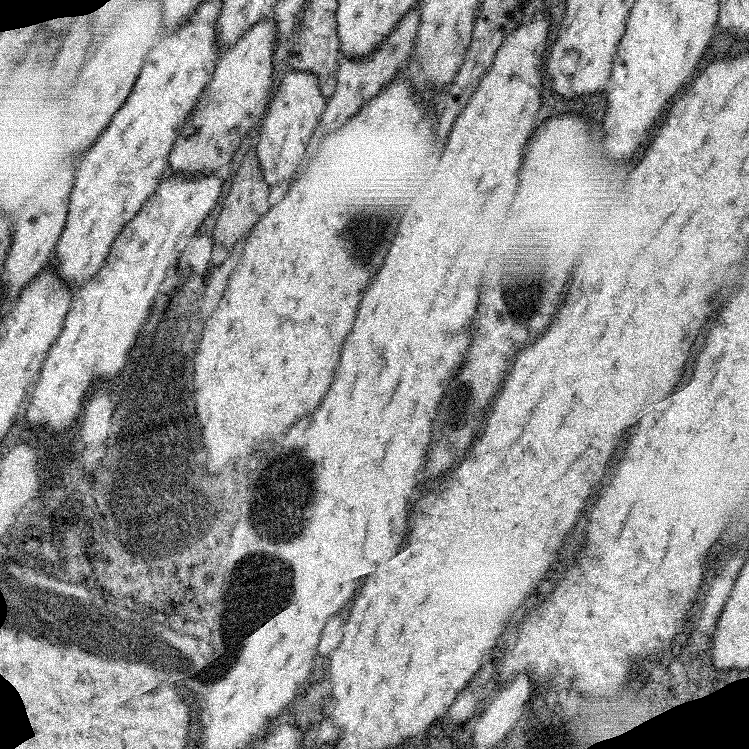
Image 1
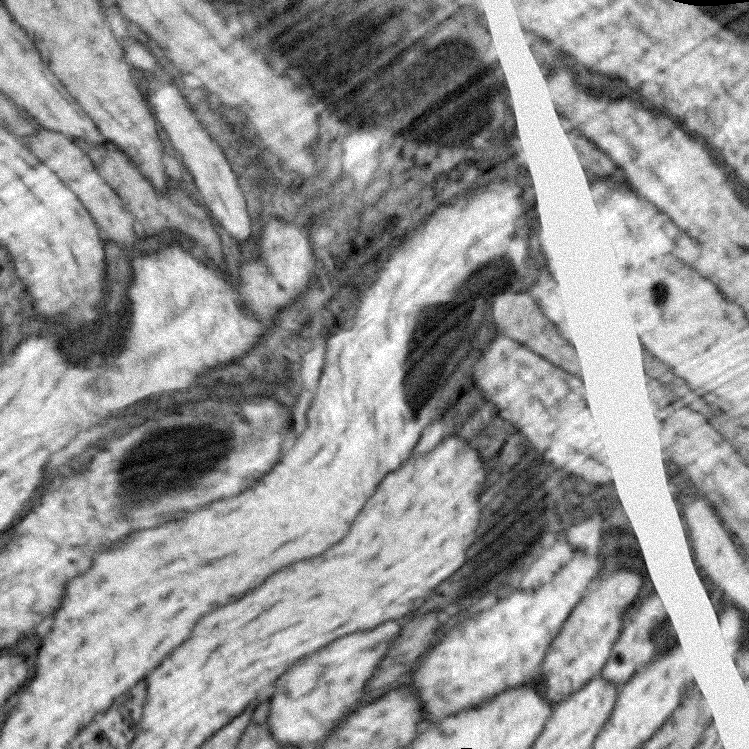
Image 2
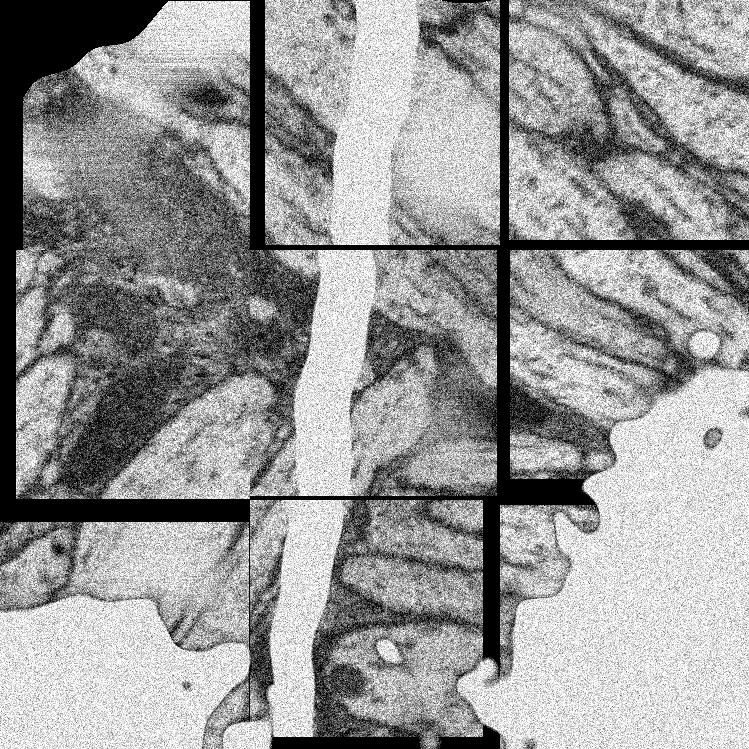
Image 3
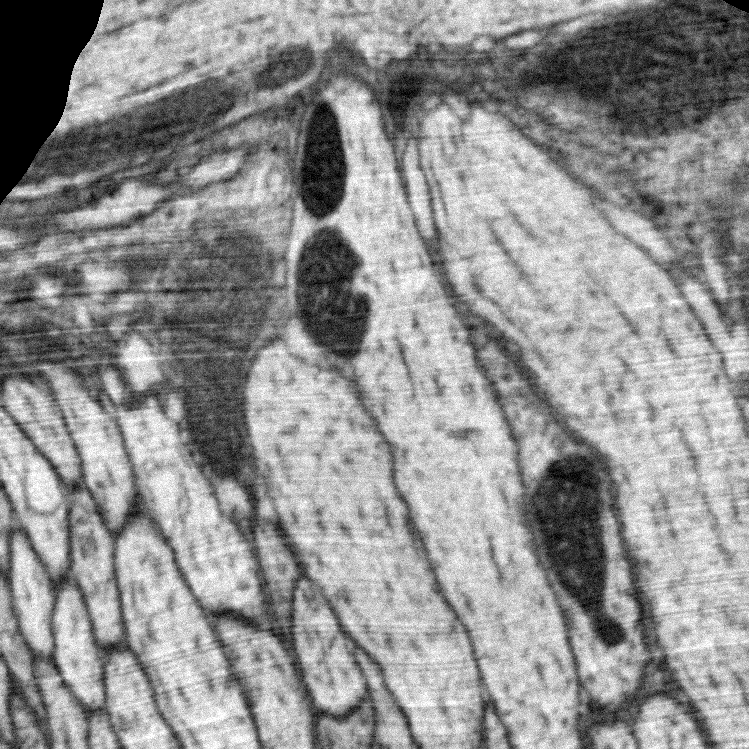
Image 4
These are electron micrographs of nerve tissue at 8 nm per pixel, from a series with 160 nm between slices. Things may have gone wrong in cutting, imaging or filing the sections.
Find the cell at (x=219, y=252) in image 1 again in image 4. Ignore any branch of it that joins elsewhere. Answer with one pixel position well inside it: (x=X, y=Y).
(x=281, y=572)

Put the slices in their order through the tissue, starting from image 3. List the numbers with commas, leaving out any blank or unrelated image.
3, 2, 4, 1

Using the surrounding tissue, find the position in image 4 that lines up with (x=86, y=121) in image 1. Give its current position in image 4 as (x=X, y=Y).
(x=114, y=637)

